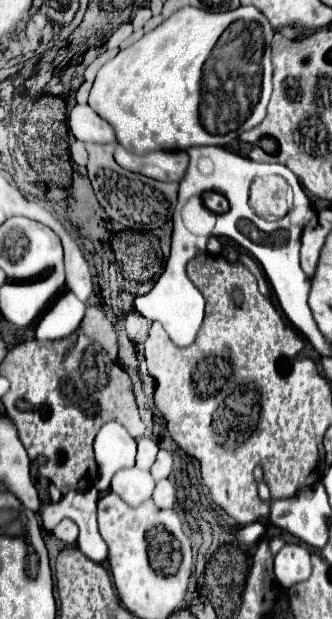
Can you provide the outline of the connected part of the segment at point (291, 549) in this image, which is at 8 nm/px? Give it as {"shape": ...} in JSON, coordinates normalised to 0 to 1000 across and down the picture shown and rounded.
{"shape":[[[858,880],[828,897],[828,932],[864,952],[901,939],[925,939],[937,929],[937,897],[919,880]]]}

